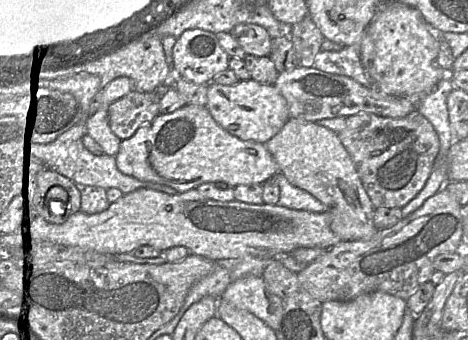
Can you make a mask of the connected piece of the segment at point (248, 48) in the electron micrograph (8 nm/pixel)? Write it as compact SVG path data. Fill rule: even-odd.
M239 24L229 32L247 55L268 57L271 51L272 37L262 26Z

